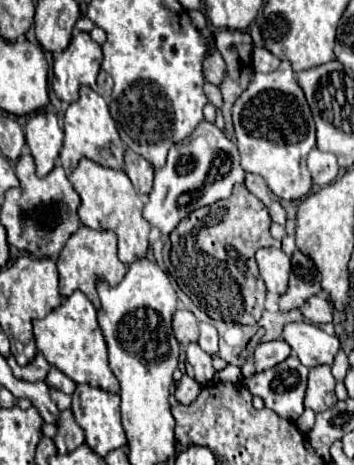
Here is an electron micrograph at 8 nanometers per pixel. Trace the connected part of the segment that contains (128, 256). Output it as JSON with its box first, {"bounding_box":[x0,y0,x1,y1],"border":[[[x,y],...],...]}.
{"bounding_box":[69,158,151,264],"border":[[[87,158],[79,162],[79,166],[69,176],[75,192],[81,196],[79,220],[93,230],[113,230],[119,238],[119,260],[123,264],[131,264],[147,254],[149,248],[149,232],[151,224],[143,218],[143,196],[133,188],[129,176],[121,170],[111,170],[99,166]]]}

